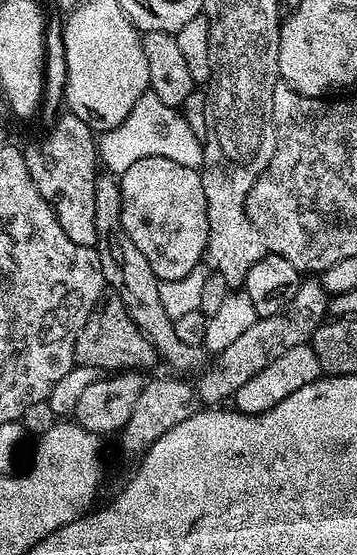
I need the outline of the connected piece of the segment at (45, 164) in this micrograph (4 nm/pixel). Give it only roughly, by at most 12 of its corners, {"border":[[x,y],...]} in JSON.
{"border":[[64,114],[24,144],[27,173],[75,245],[96,248],[97,139]]}

